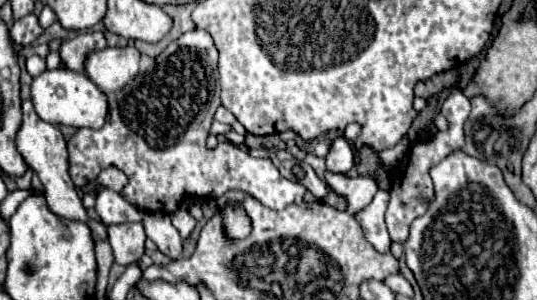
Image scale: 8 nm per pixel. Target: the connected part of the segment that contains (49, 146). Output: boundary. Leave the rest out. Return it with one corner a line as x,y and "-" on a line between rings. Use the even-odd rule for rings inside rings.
27,99
21,103
21,111
23,111
23,123
21,123
21,129
17,133
17,149
21,153
21,157
25,159
25,163
37,173
37,177
41,179
43,183
43,195
47,199
47,205
51,209
51,213
63,217
63,219
69,219
69,221
81,221
85,223
89,229
91,229
91,237
93,241
103,241
105,239
105,233
107,233
107,227
101,223
101,221
93,221
77,191
75,191
75,185
71,181
71,175
69,175
69,159
67,159
67,143
65,143
65,137
63,133
59,131
57,125
51,125
43,119
39,119
39,115
35,113
33,109
33,103

